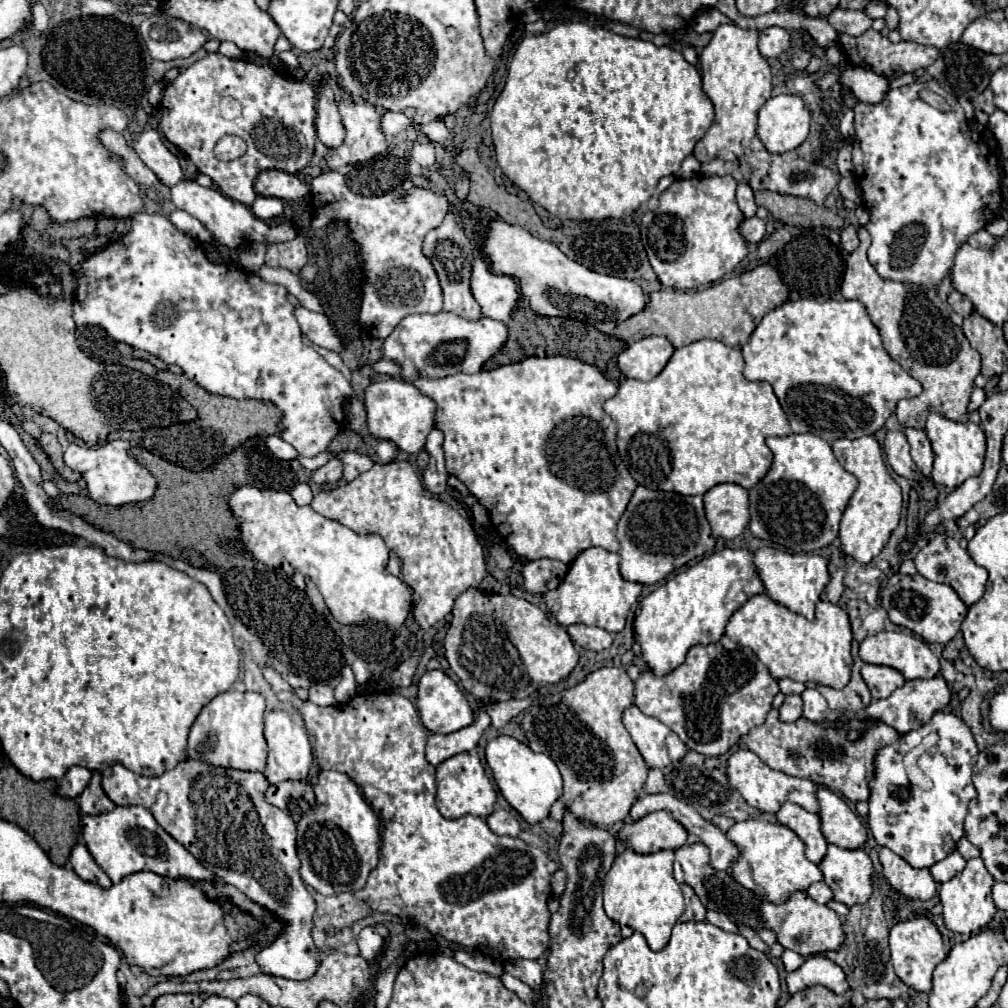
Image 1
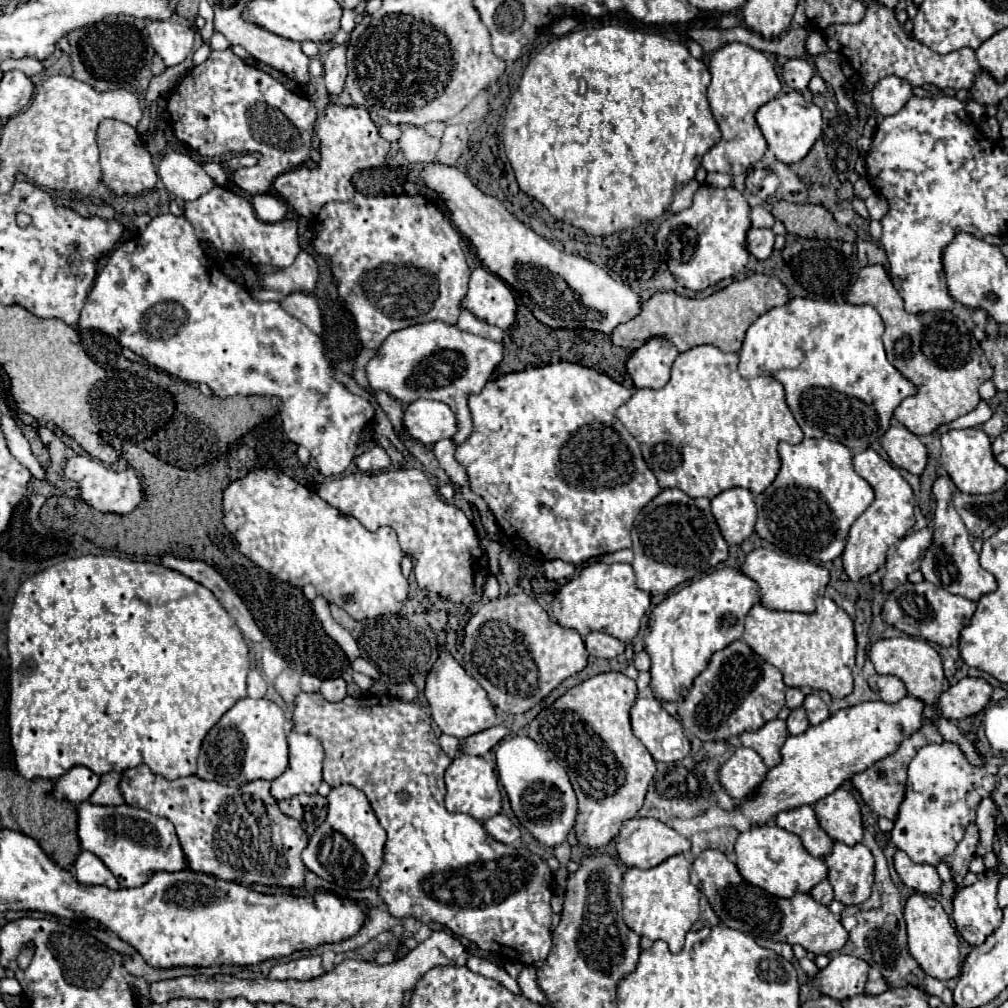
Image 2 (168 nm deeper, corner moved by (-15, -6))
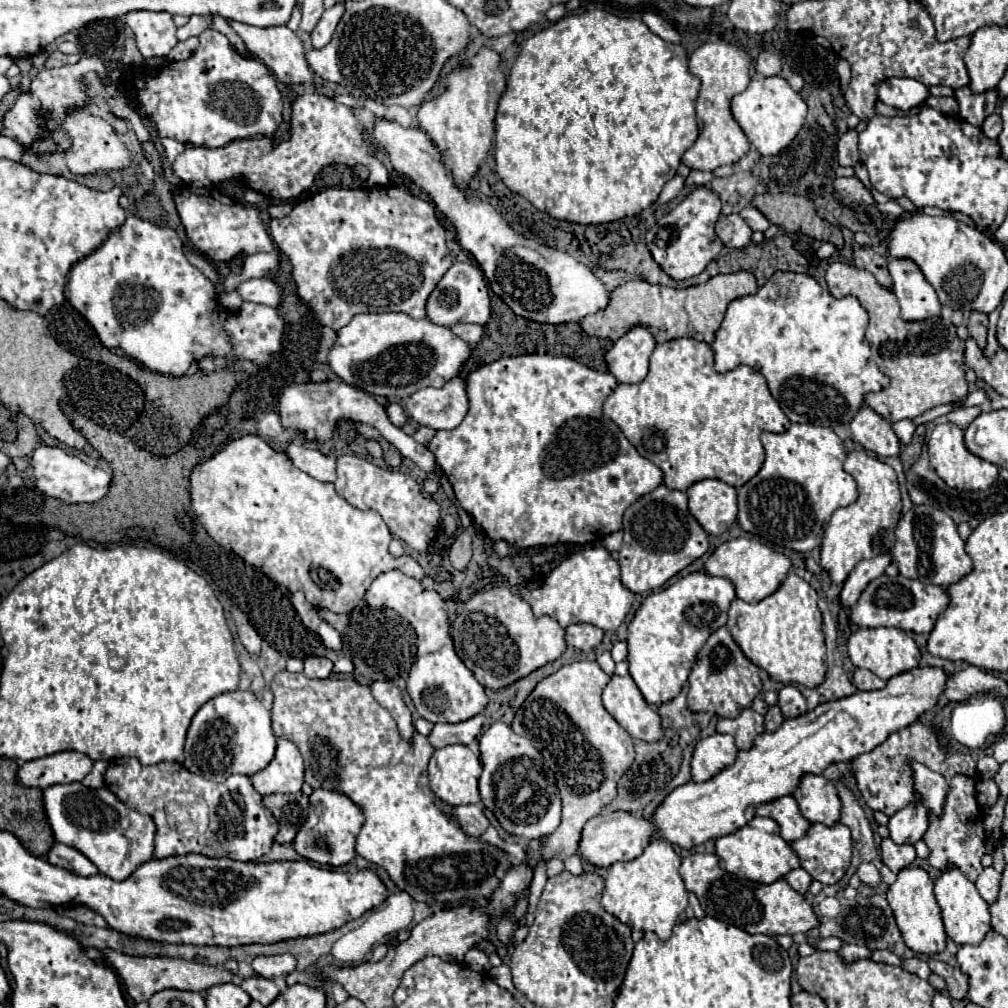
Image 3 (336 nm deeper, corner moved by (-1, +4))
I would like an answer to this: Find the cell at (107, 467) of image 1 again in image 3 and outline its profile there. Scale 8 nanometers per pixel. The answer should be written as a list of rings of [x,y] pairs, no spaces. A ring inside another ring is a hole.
[[[45,444],[37,446],[37,450],[33,452],[33,458],[31,458],[31,466],[35,472],[37,488],[47,496],[61,498],[65,502],[73,502],[73,504],[97,502],[109,492],[109,486],[111,486],[111,472],[109,470],[103,470],[99,466],[89,466],[81,458],[65,452],[59,446],[53,446],[53,448],[45,446]]]

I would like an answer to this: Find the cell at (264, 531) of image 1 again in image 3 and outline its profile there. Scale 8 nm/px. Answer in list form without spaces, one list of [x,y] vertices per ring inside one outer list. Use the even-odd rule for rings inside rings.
[[[253,434],[229,442],[219,454],[193,468],[191,510],[219,546],[261,568],[269,578],[287,586],[291,592],[303,590],[315,608],[351,612],[365,598],[369,584],[379,574],[393,568],[421,568],[419,564],[411,564],[409,556],[393,558],[389,554],[387,548],[393,536],[379,512],[353,508],[335,492],[333,484],[319,482],[301,472],[291,464],[287,454],[275,452]]]

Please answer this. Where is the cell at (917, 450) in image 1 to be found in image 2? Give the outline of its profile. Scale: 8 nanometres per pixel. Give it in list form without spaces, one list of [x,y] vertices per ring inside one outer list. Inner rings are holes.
[[[939,474],[935,484],[933,484],[933,494],[935,494],[935,514],[933,514],[933,538],[931,544],[921,560],[921,574],[927,582],[945,588],[951,594],[963,596],[967,600],[977,602],[983,594],[995,590],[997,582],[995,576],[987,570],[981,568],[979,564],[979,554],[973,550],[969,532],[965,524],[961,522],[959,514],[953,508],[953,482],[947,478],[947,474]]]

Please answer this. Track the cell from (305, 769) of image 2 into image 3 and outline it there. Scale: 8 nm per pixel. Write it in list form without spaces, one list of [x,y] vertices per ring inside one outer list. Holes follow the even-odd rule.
[[[281,736],[277,738],[277,752],[273,760],[261,772],[253,774],[251,782],[261,796],[273,792],[295,794],[301,790],[303,774],[305,774],[305,766],[301,760],[301,752],[297,752],[297,746],[291,740],[285,740]]]

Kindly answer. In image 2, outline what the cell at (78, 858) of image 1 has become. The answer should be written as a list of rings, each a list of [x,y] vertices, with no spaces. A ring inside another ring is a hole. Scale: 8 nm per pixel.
[[[81,852],[73,864],[77,880],[83,884],[103,884],[111,890],[117,890],[119,884],[109,868],[91,852]]]

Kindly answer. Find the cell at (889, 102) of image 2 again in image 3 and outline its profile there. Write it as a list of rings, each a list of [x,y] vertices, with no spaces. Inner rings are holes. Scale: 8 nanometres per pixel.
[[[885,78],[877,84],[877,98],[899,110],[919,106],[929,96],[929,90],[911,78]]]

